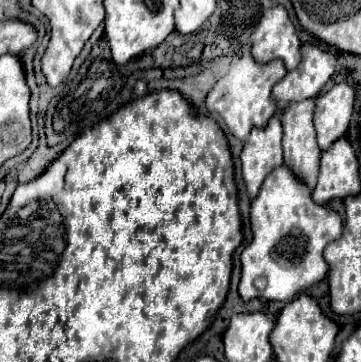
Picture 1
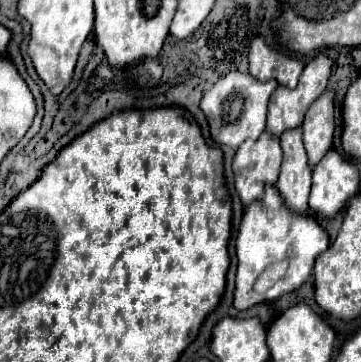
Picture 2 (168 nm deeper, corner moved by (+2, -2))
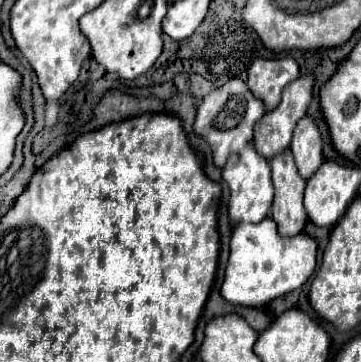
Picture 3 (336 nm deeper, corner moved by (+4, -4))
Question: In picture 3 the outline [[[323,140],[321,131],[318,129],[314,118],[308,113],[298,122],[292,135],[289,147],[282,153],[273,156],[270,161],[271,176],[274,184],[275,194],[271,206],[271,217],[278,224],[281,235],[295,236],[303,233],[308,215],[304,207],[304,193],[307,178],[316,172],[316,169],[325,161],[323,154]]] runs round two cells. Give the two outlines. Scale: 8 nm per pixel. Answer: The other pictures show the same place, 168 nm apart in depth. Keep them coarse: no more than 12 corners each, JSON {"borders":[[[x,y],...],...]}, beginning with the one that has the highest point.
{"borders":[[[308,113],[289,144],[302,178],[325,161],[323,140]],[[290,147],[269,161],[275,189],[271,217],[281,235],[309,221]]]}

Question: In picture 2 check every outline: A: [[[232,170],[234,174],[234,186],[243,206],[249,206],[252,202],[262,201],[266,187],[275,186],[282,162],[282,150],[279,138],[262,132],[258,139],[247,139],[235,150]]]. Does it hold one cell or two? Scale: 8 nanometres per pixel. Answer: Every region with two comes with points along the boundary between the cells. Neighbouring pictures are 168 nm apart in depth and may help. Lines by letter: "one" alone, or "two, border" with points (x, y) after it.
A: one

